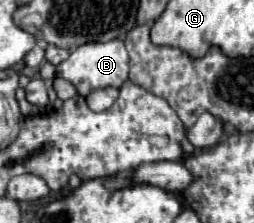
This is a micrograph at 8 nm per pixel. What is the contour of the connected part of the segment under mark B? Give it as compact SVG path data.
M112 40L112 42L88 42L84 46L78 46L68 60L56 66L56 76L68 80L74 84L78 94L86 96L90 90L104 88L104 86L116 86L120 88L128 80L128 52L122 40Z

